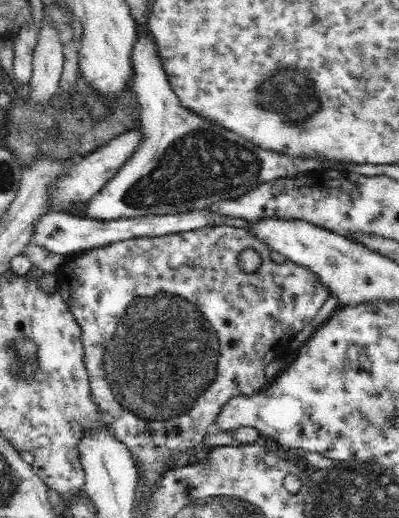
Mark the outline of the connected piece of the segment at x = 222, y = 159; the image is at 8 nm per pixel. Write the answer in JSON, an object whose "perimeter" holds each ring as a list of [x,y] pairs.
{"perimeter":[[[148,26],[137,27],[130,60],[133,66],[130,86],[139,106],[137,147],[115,175],[91,196],[84,217],[111,223],[146,215],[200,211],[208,203],[245,195],[261,183],[321,169],[317,162],[260,147],[184,105],[172,88],[161,48]]]}

